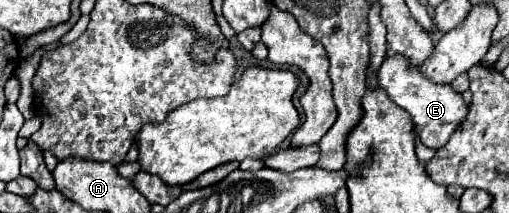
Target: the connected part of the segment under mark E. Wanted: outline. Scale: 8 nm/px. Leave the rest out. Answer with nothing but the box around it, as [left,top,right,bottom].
[378,57,468,149]

